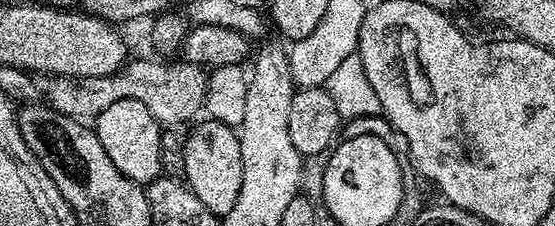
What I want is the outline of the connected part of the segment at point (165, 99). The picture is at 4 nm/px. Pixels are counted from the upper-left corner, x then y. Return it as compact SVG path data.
M140 57L129 60L117 73L102 75L101 77L54 77L44 75L39 78L38 84L43 100L51 105L58 113L64 113L68 117L74 117L77 121L84 123L89 119L95 119L106 107L118 103L118 99L138 99L138 103L146 103L146 111L154 115L156 120L168 125L180 125L183 121L191 122L196 112L205 108L205 97L209 74L201 66L191 65L186 59L180 59L177 65L168 65L167 60L155 59L151 61L148 57Z

